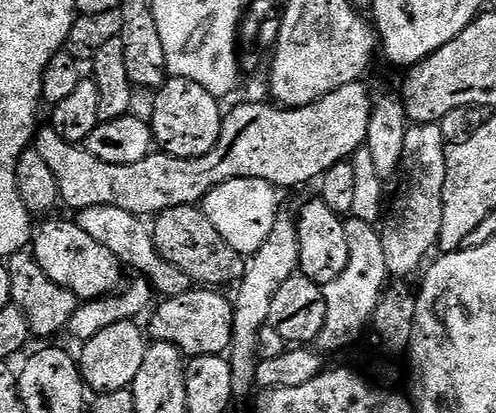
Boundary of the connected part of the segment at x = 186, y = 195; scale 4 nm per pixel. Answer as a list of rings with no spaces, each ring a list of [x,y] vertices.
[[[357,82],[342,86],[326,94],[322,99],[314,101],[313,104],[301,108],[285,108],[272,102],[269,102],[270,104],[240,104],[229,116],[227,113],[223,117],[220,137],[214,150],[198,158],[178,158],[166,151],[156,150],[142,158],[140,162],[134,162],[133,165],[115,165],[102,162],[81,145],[64,140],[51,126],[41,127],[35,133],[34,151],[42,154],[46,166],[50,166],[54,178],[58,178],[58,190],[61,194],[68,194],[72,188],[72,180],[83,178],[84,172],[80,168],[92,172],[88,176],[89,182],[92,183],[92,196],[70,197],[68,204],[73,210],[90,206],[114,206],[141,218],[152,218],[174,206],[199,205],[204,197],[209,196],[215,188],[219,188],[228,180],[259,180],[265,185],[277,184],[280,188],[296,188],[299,184],[310,183],[311,180],[319,181],[337,164],[345,163],[356,151],[365,147],[373,101],[365,84]]]

